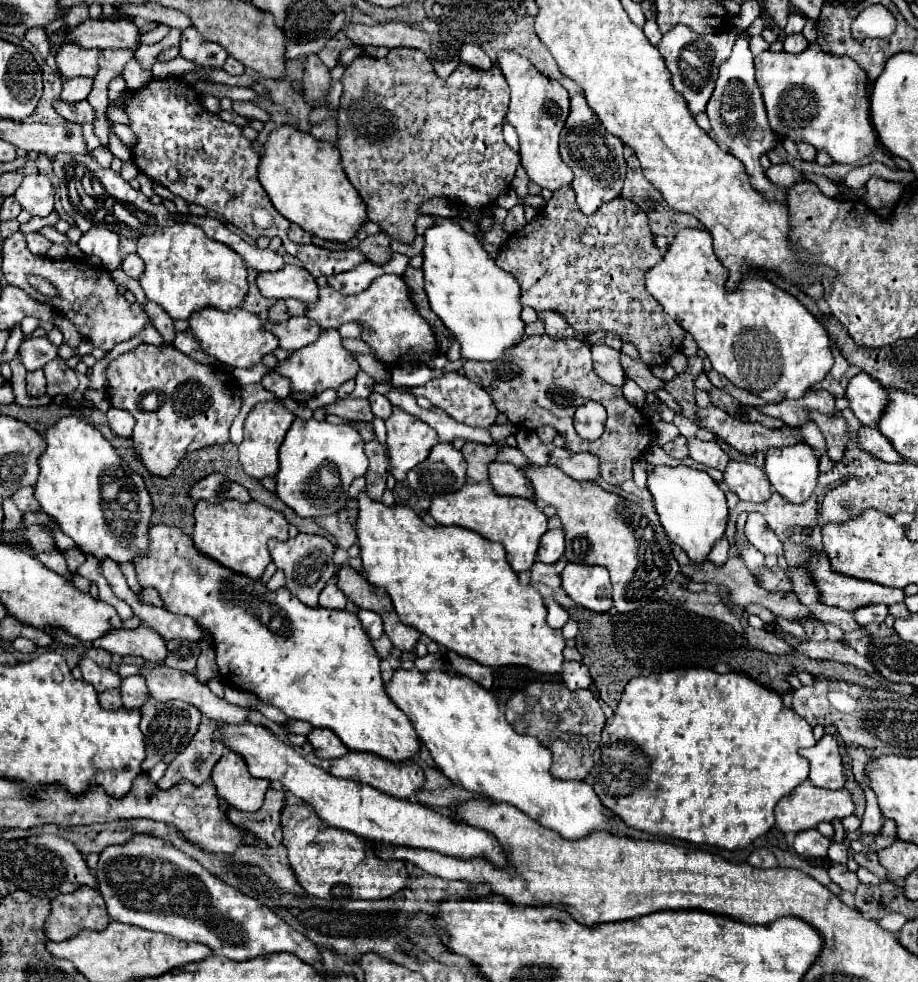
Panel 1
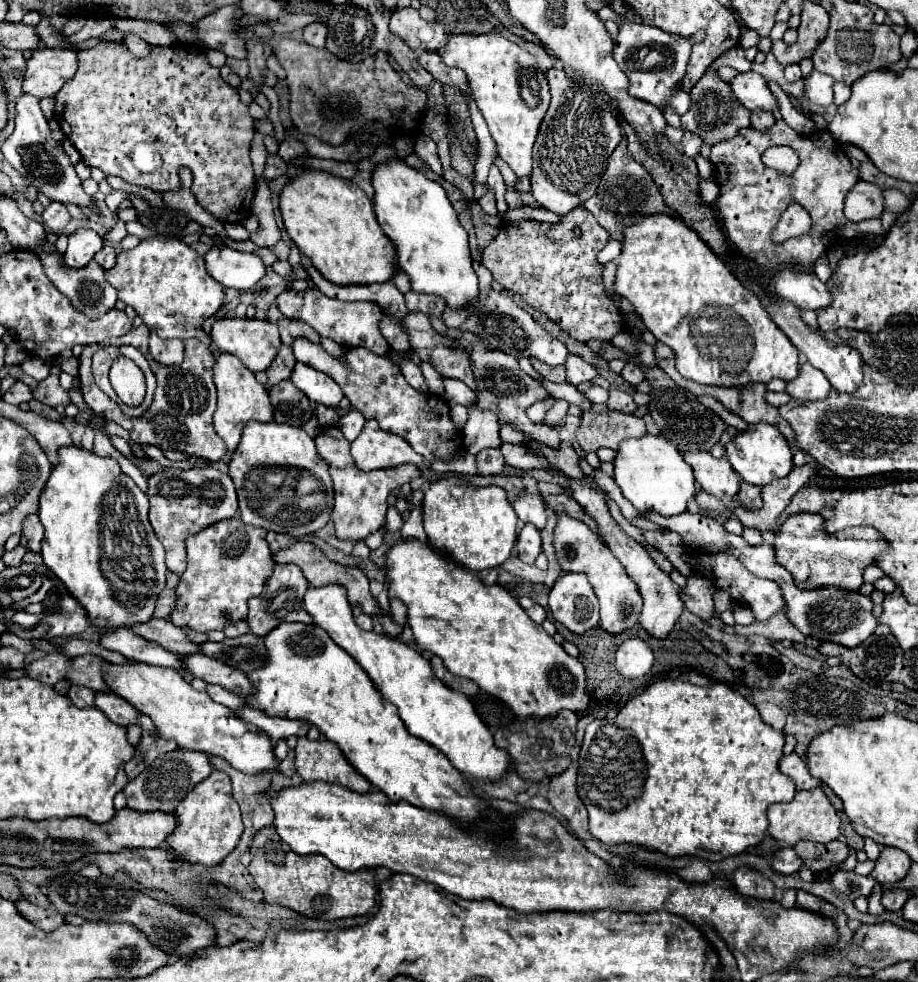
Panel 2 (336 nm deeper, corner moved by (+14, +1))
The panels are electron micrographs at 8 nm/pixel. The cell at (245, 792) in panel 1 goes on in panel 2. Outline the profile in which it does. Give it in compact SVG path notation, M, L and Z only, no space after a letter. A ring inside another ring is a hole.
M214 770L210 778L194 786L194 790L174 810L174 816L178 818L178 826L170 832L170 838L166 838L164 844L174 852L178 860L184 860L188 864L220 864L236 848L244 832L238 802L232 798L230 792L230 778L220 770Z

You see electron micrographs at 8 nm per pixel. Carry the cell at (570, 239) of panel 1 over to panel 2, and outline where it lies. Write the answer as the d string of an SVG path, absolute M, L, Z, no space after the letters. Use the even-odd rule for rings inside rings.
M574 208L556 226L534 220L504 224L500 234L488 248L484 248L482 264L492 272L500 286L520 294L532 308L544 312L578 342L588 342L592 338L612 340L622 332L624 320L604 292L604 266L596 260L596 254L608 244L608 240L608 232L588 210ZM574 226L580 226L582 230L578 236L574 234Z

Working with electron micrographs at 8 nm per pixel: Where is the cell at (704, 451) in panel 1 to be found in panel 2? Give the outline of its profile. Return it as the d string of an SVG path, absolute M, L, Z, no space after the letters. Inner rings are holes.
M688 452L684 454L684 460L694 470L696 482L706 490L708 494L716 498L734 498L740 490L740 478L730 466L726 458L714 458L708 452Z

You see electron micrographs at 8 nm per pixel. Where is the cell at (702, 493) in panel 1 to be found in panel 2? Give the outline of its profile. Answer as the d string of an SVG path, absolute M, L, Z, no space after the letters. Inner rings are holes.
M644 434L642 438L622 440L614 458L614 482L620 486L624 498L638 512L658 512L662 516L674 516L686 510L688 500L694 498L694 474L684 462L682 454L662 436Z

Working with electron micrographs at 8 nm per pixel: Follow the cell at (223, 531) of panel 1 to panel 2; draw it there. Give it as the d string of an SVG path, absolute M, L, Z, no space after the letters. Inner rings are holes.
M230 518L208 526L186 540L188 566L176 588L176 608L170 614L174 626L186 626L196 632L224 630L226 624L246 620L248 600L260 596L274 570L272 552L266 542L266 530Z

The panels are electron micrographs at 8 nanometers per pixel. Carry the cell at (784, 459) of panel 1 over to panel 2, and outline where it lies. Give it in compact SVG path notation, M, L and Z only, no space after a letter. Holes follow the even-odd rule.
M764 422L750 424L736 438L732 438L724 448L726 448L726 458L730 460L734 472L738 472L738 476L742 480L746 480L754 486L766 486L768 482L772 482L776 478L784 478L794 466L788 440L780 434L780 430L776 426L770 426Z

